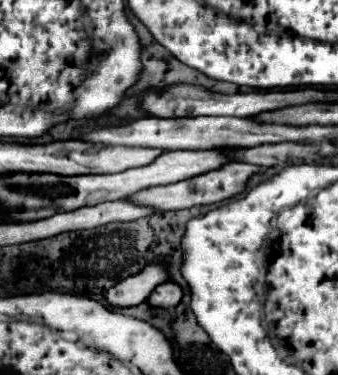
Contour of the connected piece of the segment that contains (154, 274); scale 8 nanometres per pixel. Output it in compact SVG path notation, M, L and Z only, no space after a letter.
M154 260L154 264L148 264L146 268L142 268L142 272L116 282L106 292L106 300L112 306L130 308L130 306L144 302L150 296L150 292L154 292L154 288L158 284L164 284L166 280L168 280L166 268L162 268L162 264L158 264L158 260Z

